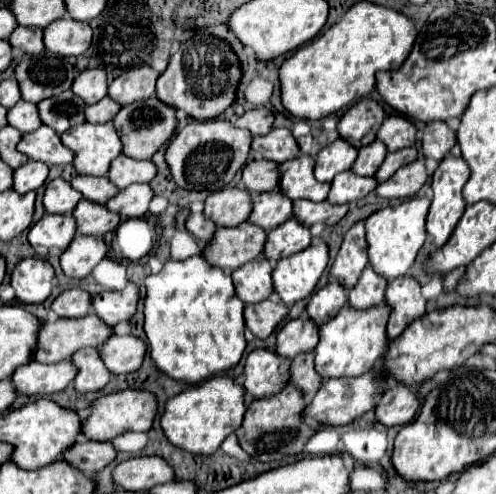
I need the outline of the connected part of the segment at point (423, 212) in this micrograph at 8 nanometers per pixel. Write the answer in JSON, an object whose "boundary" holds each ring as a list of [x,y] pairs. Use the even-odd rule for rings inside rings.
{"boundary":[[[411,197],[397,205],[389,205],[385,209],[375,211],[367,221],[367,243],[369,243],[369,265],[383,275],[387,281],[401,277],[407,273],[411,263],[415,261],[421,245],[427,239],[425,231],[425,217],[429,211],[429,199],[427,197]]]}

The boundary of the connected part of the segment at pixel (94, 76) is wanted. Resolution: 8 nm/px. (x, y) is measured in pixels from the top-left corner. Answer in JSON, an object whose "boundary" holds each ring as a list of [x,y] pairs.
{"boundary":[[[85,69],[73,83],[73,93],[85,99],[87,105],[97,103],[107,95],[107,75],[103,69]]]}

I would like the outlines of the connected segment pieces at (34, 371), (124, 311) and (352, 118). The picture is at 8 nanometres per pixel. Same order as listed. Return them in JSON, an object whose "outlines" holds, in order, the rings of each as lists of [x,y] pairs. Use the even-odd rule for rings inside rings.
{"outlines":[[[[33,361],[29,365],[19,367],[11,379],[15,389],[25,395],[51,395],[67,389],[75,375],[77,375],[75,363],[71,361],[55,365],[43,365]]],[[[133,281],[125,285],[121,291],[103,291],[93,297],[93,311],[107,323],[117,325],[119,321],[131,319],[137,311],[139,289]]],[[[361,99],[351,109],[345,111],[337,131],[341,139],[361,149],[363,145],[375,141],[383,119],[385,119],[385,111],[375,99]]]]}

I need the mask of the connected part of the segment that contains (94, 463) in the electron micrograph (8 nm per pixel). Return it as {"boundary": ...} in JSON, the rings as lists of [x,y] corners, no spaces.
{"boundary":[[[79,439],[73,447],[69,447],[63,453],[63,459],[71,463],[73,467],[81,469],[83,473],[99,473],[103,467],[107,467],[111,461],[115,461],[117,451],[111,443],[91,441],[91,439]]]}

